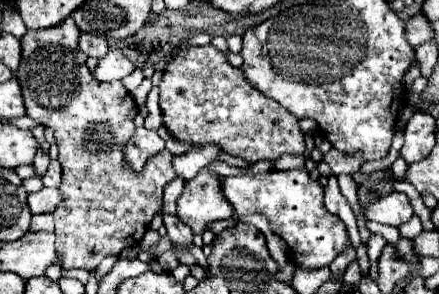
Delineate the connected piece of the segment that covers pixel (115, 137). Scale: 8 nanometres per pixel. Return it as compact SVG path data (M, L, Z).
M66 18L60 26L42 32L26 32L22 38L22 60L16 72L16 78L22 88L26 114L40 120L46 128L54 132L58 146L58 162L62 166L62 202L54 210L56 220L56 252L62 260L62 268L84 268L94 270L102 258L120 254L128 246L136 246L144 232L150 228L156 210L162 208L162 192L168 182L176 178L172 168L172 154L164 149L148 160L144 172L134 174L128 170L122 154L122 144L134 134L134 116L138 108L122 86L122 82L98 82L88 66L86 54L78 50L80 30L74 26L72 18Z

